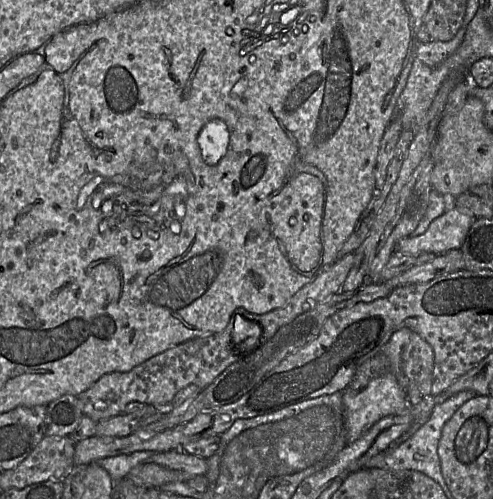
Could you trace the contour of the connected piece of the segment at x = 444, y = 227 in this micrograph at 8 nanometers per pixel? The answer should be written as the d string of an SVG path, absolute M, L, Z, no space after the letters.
M456 208L447 210L433 220L423 234L399 240L395 247L395 253L413 256L434 253L437 256L453 249L460 250L476 219Z

